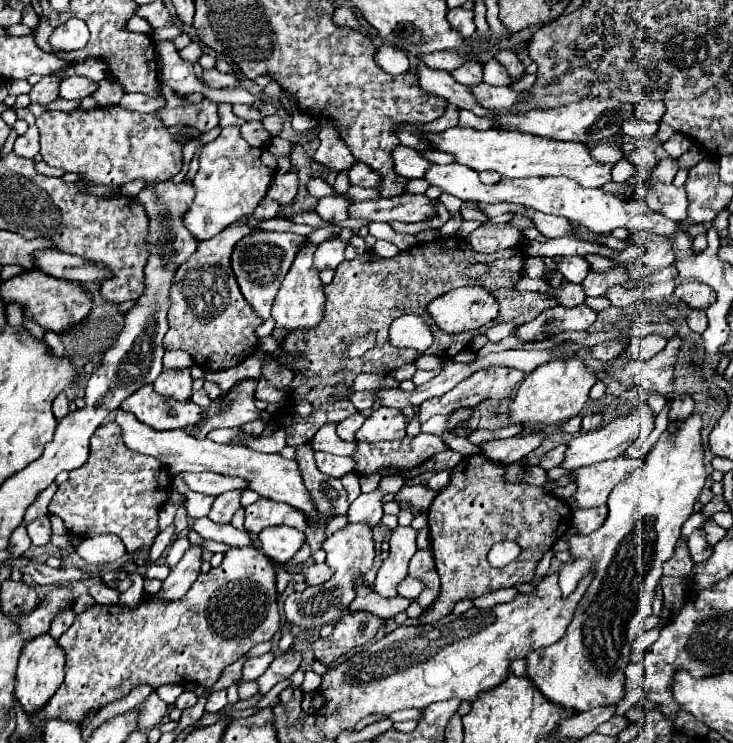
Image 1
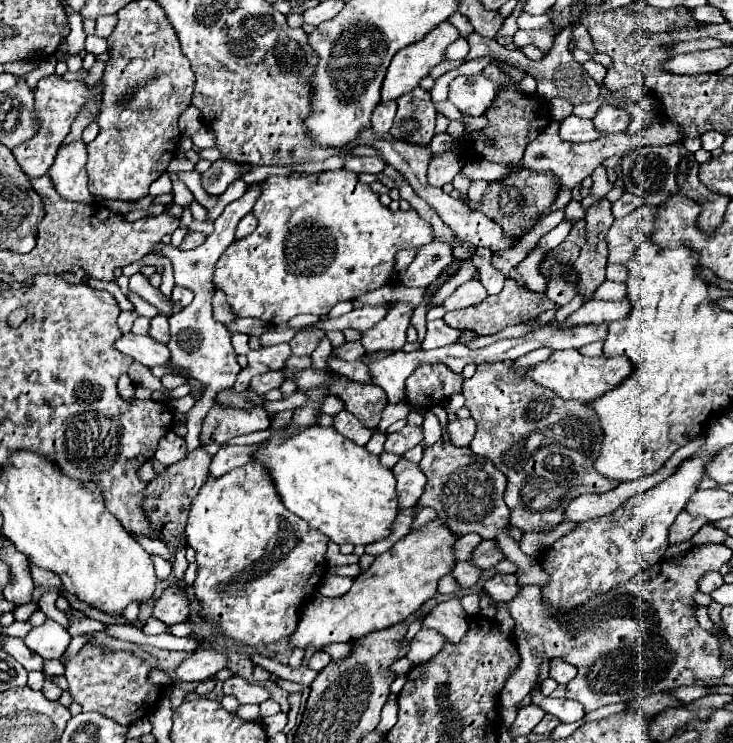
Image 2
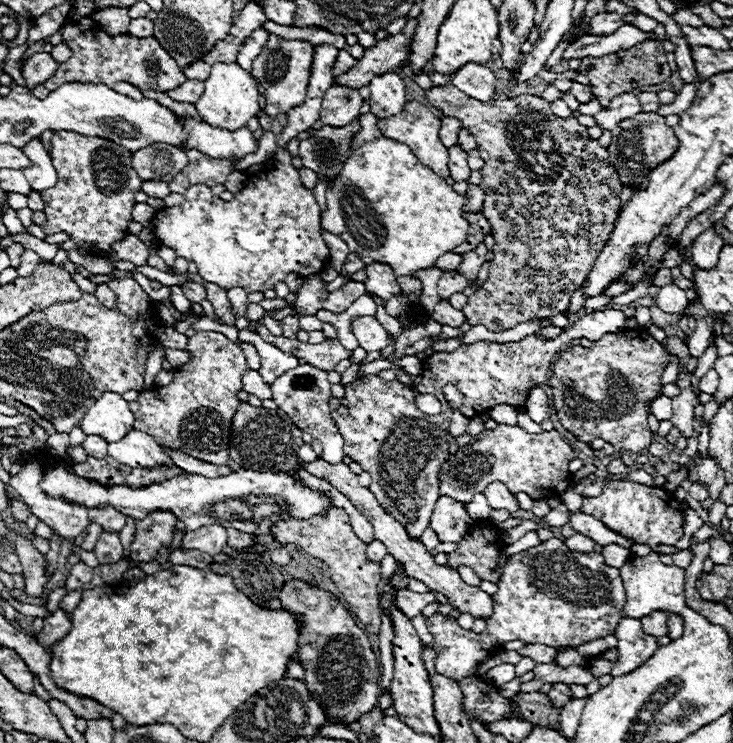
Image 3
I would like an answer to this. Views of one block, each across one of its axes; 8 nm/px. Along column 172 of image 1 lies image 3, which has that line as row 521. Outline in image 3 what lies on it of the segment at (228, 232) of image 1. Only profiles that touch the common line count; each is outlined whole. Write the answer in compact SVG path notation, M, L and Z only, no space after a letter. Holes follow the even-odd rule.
M330 508L326 516L310 516L308 520L282 520L276 522L270 528L270 536L282 546L286 544L298 544L304 552L308 552L314 558L320 558L328 568L332 582L342 594L342 600L348 604L346 608L364 624L364 630L368 634L378 634L382 626L382 614L380 614L380 600L378 600L378 584L382 580L380 576L380 562L372 562L366 556L366 544L354 534L348 514L344 508Z

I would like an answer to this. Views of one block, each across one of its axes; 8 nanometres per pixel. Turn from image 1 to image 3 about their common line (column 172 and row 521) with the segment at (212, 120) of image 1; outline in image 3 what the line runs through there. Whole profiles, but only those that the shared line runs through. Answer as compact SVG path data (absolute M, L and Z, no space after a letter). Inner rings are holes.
M112 506L106 508L92 508L90 510L90 522L96 522L104 528L104 530L112 530L112 532L120 532L126 524L126 516L120 514L118 510L114 510Z

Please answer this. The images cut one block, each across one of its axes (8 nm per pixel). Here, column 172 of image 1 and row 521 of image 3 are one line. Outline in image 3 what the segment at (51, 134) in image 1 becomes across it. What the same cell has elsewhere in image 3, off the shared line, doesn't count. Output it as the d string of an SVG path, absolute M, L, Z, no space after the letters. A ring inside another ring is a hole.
M152 512L144 520L136 520L136 536L128 558L134 564L156 560L160 548L172 546L172 536L176 532L176 516L172 512Z

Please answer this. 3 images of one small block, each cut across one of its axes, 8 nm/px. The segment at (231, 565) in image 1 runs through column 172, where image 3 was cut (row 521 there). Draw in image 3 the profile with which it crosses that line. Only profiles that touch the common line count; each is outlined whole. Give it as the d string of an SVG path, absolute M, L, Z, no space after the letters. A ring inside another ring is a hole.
M632 480L608 482L600 496L584 498L582 512L596 516L602 524L606 524L616 534L628 540L634 540L636 544L648 544L652 548L658 544L674 546L684 536L684 530L682 530L684 512L676 496L662 488L642 486Z

